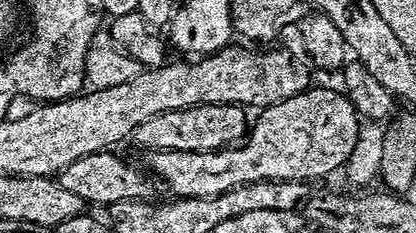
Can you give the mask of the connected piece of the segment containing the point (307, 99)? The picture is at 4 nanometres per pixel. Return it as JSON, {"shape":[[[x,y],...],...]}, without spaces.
{"shape":[[[309,87],[298,95],[287,97],[284,101],[271,102],[267,107],[259,110],[260,118],[258,118],[253,125],[251,122],[250,128],[247,130],[243,140],[239,143],[233,143],[225,148],[211,149],[210,151],[166,151],[165,149],[158,149],[149,152],[147,154],[149,165],[147,165],[147,168],[151,170],[161,182],[164,180],[165,183],[173,189],[171,192],[177,197],[213,197],[214,195],[222,195],[234,187],[242,187],[246,183],[254,183],[255,181],[302,181],[305,183],[312,183],[312,180],[314,180],[315,177],[328,177],[335,171],[335,169],[340,171],[345,168],[347,160],[350,159],[350,153],[354,149],[354,145],[358,140],[359,129],[362,124],[362,118],[360,114],[356,112],[355,107],[352,106],[351,99],[341,92],[339,88],[336,89],[315,89],[315,87]]]}

